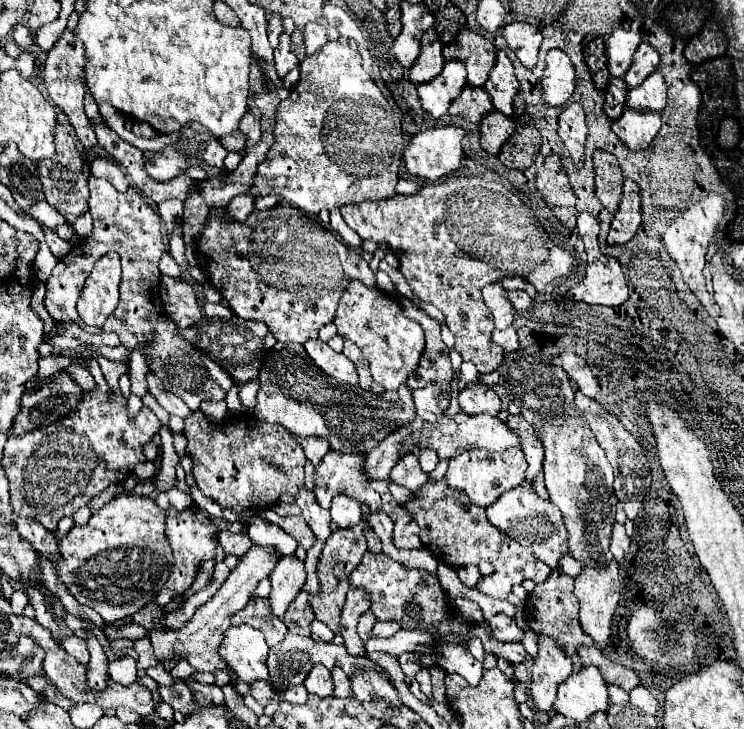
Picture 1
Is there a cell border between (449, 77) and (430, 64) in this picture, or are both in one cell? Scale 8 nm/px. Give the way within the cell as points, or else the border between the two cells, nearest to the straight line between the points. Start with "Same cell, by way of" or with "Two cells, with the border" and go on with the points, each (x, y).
Two cells, with the border (418, 86), (423, 83), (428, 83), (430, 82), (430, 80), (436, 78), (436, 76), (438, 76), (438, 74), (442, 72), (445, 61)

